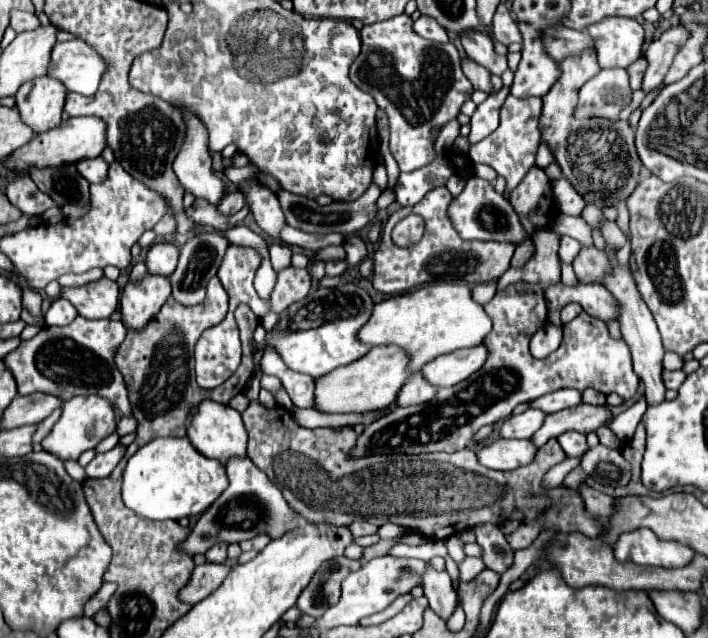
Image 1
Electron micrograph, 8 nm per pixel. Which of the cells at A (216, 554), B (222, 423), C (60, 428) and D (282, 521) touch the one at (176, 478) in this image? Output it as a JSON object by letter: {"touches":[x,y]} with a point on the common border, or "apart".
{"A":"apart","B":{"touches":[204,454]},"C":"apart","D":{"touches":[218,496]}}

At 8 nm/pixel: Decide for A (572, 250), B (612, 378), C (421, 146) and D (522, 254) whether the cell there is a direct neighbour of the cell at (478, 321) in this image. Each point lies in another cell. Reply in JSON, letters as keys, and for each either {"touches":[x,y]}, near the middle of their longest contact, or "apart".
{"A":"apart","B":{"touches":[491,322]},"C":"apart","D":"apart"}

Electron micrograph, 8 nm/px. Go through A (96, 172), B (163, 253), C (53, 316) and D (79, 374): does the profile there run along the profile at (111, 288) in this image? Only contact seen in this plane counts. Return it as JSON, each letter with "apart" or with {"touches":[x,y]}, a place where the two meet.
{"A":"apart","B":"apart","C":{"touches":[72,303]},"D":{"touches":[93,319]}}

